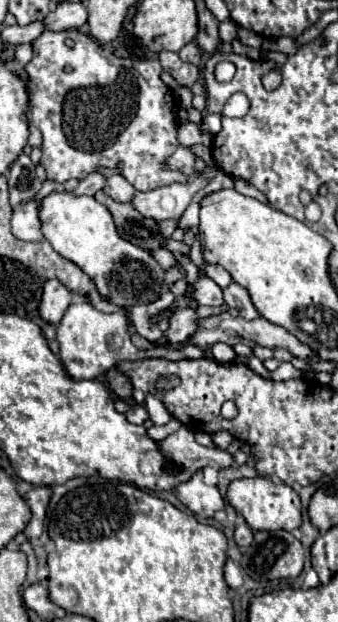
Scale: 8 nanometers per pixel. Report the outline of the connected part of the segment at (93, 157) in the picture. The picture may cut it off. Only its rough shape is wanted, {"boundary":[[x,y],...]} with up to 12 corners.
{"boundary":[[77,29],[25,65],[47,179],[121,167],[175,181],[175,97],[157,59]]}

